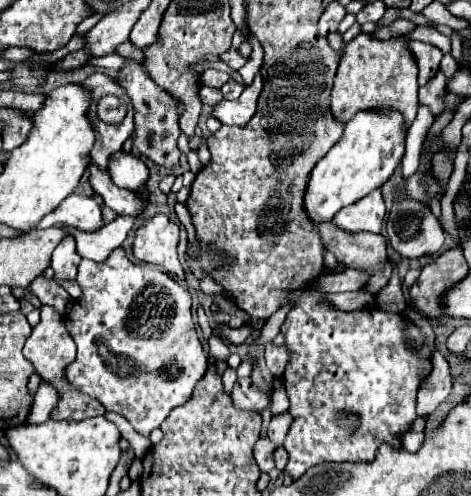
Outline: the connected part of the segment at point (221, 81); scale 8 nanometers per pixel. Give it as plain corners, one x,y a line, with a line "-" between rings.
209,68
203,73
202,84
203,86
220,89
229,79
230,76
227,73

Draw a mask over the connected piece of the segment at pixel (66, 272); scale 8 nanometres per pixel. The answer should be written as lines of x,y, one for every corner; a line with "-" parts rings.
66,236
54,250
50,268
54,270
54,280
64,282
64,280
76,280
78,274
78,264
80,256
76,252
76,240
72,236

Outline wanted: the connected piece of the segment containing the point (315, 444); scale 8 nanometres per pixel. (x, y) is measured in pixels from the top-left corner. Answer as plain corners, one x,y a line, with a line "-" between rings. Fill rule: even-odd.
310,286
290,292
288,302
296,300
298,304
290,310
286,322
282,324
286,346
292,352
292,360
284,372
284,384
290,398
288,412
294,416
294,422
284,440
284,448
290,454
286,472
290,472
292,478
302,476
308,468
322,462
372,462
380,444
402,448
398,436
408,432
416,420
416,394
420,388
418,374
424,364
406,344
404,322
400,314
382,312
376,308
338,312
332,306
320,302
322,298
324,294
-
340,412
358,414
362,418
360,430
346,430
336,424
336,416

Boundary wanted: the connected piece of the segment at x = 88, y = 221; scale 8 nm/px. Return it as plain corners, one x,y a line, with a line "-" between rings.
70,194
58,210
50,212
42,222
40,228
56,226
56,224
66,224
84,232
94,232
102,226
102,212
100,206
92,196
80,196
80,194

